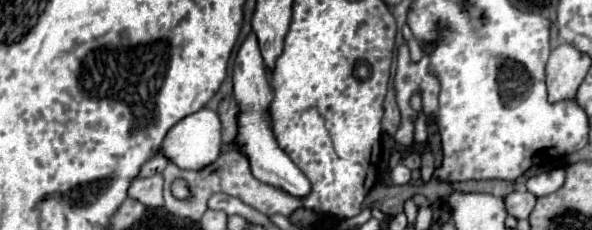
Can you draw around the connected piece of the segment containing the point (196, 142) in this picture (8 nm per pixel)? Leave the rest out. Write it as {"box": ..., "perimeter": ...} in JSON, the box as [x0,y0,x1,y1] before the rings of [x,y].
{"box":[160,108,220,170],"perimeter":[[[202,108],[186,118],[182,118],[164,138],[164,144],[160,148],[160,154],[164,154],[166,158],[170,158],[170,162],[174,162],[176,166],[184,168],[184,170],[202,170],[204,166],[212,164],[218,154],[220,154],[220,118],[214,110]]]}

